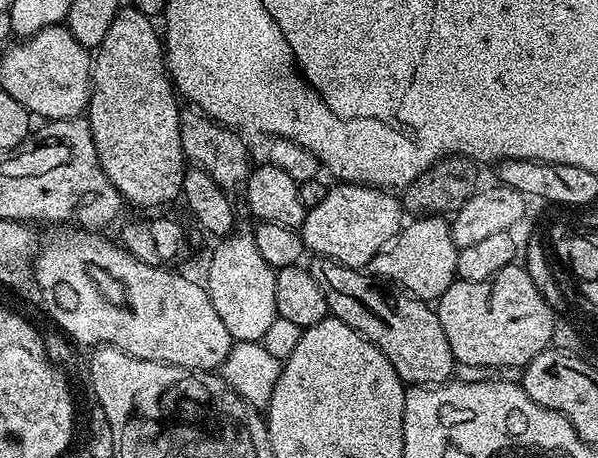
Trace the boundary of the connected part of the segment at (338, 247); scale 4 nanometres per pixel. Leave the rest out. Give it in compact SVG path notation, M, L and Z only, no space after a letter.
M334 184L327 189L324 200L320 200L320 204L307 209L306 219L300 228L300 233L303 247L311 255L331 258L345 266L366 268L369 267L372 256L383 253L384 247L398 233L403 222L404 211L401 201L391 191L376 186Z

